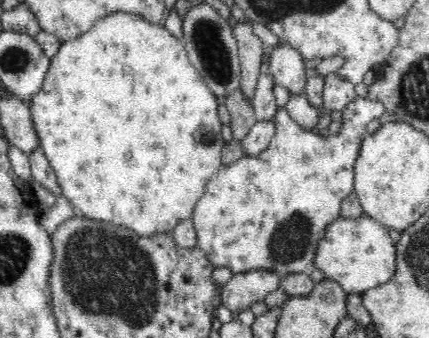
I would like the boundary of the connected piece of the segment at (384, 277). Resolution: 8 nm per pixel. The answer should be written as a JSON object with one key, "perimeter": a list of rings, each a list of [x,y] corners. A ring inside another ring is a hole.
{"perimeter":[[[366,214],[355,219],[340,216],[324,228],[323,238],[316,244],[314,266],[320,269],[327,279],[338,282],[346,294],[362,296],[368,290],[381,286],[395,274],[395,242],[390,235],[390,229]]]}

